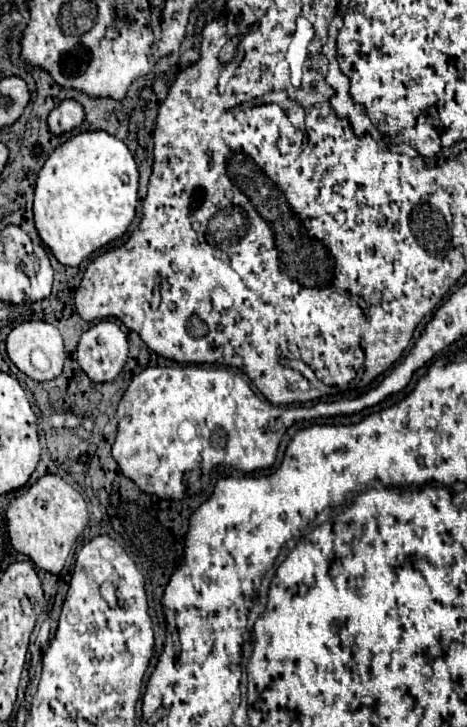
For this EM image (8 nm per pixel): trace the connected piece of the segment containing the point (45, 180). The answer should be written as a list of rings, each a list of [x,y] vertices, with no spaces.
[[[104,130],[80,132],[48,156],[36,178],[36,230],[60,264],[78,266],[92,252],[126,234],[134,220],[136,192],[138,168],[128,146]]]

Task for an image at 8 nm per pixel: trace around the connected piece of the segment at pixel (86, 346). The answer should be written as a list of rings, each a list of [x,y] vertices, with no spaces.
[[[102,320],[80,338],[78,364],[92,382],[112,382],[128,358],[128,338],[116,322]]]

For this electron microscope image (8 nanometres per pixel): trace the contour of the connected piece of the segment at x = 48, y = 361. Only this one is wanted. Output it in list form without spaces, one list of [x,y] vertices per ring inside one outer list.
[[[22,322],[18,324],[6,340],[6,348],[8,348],[8,356],[10,360],[18,366],[20,372],[24,372],[26,376],[30,376],[32,380],[54,380],[56,376],[60,376],[62,366],[64,366],[64,346],[62,346],[62,334],[58,332],[58,328],[54,328],[48,322]]]

